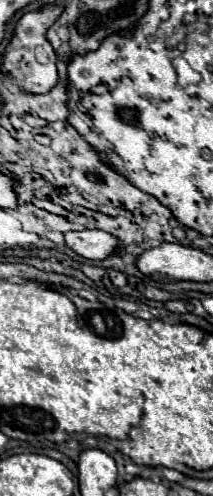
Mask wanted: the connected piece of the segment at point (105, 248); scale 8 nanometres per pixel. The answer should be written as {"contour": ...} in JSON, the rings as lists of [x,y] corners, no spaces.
{"contour":[[[103,230],[67,232],[65,242],[79,256],[89,258],[89,260],[105,260],[119,248],[119,240]]]}

